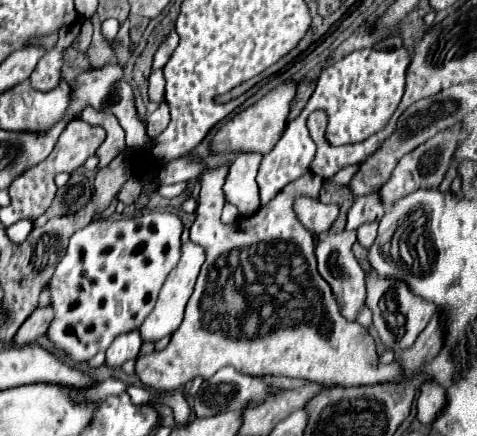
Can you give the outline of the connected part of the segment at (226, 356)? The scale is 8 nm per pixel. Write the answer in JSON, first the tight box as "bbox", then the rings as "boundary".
{"bbox":[136,157,402,391],"boundary":[[[184,157],[166,163],[158,173],[160,186],[200,177],[202,181],[200,209],[196,209],[196,219],[190,227],[190,241],[204,247],[206,261],[198,275],[194,293],[186,305],[184,321],[172,335],[168,347],[136,359],[136,373],[140,381],[156,391],[176,391],[198,375],[202,379],[210,379],[218,369],[226,365],[232,365],[236,371],[246,375],[302,377],[340,387],[400,379],[402,377],[400,365],[396,361],[392,361],[390,365],[382,365],[378,361],[376,345],[370,333],[362,325],[346,321],[340,315],[340,309],[336,305],[336,299],[332,297],[332,291],[328,289],[328,283],[318,275],[316,255],[314,255],[314,235],[310,229],[306,229],[300,223],[294,211],[294,203],[296,197],[312,197],[312,199],[318,197],[322,187],[320,175],[304,173],[300,179],[288,183],[284,191],[280,191],[274,197],[274,201],[270,201],[266,207],[258,209],[250,217],[238,217],[236,223],[232,225],[220,221],[226,203],[222,191],[226,173],[228,173],[226,165],[218,169],[204,169],[198,161],[190,161]]]}

